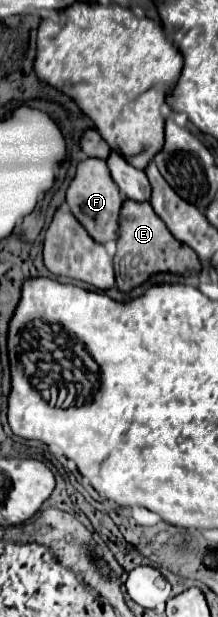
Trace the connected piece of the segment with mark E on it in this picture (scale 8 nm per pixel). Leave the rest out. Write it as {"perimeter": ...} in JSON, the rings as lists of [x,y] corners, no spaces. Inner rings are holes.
{"perimeter":[[[125,199],[119,215],[119,237],[117,237],[117,255],[113,257],[117,287],[121,291],[129,291],[143,283],[147,275],[157,271],[173,271],[181,273],[183,269],[199,269],[199,261],[195,251],[185,243],[177,241],[165,227],[165,223],[155,215],[153,207],[145,201]]]}

